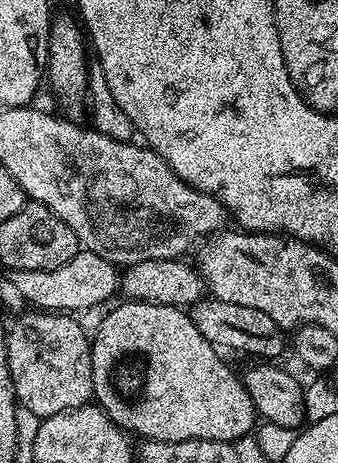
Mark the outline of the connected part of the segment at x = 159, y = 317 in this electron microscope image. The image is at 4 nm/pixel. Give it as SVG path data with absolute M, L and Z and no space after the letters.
M123 300L120 303L100 320L91 338L91 393L116 426L153 442L180 442L192 438L233 444L238 438L248 437L257 423L253 400L249 400L242 377L227 367L224 355L197 332L197 324L193 324L190 313L156 302Z

